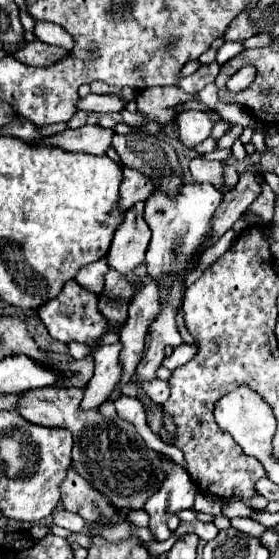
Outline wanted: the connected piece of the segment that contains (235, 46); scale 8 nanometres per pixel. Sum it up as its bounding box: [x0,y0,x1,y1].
[217,41,243,65]

